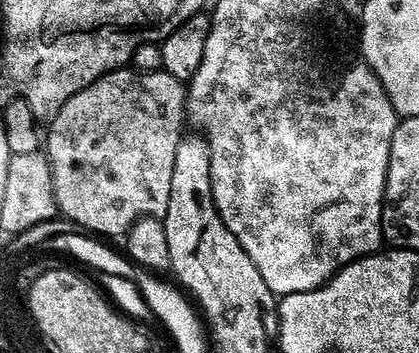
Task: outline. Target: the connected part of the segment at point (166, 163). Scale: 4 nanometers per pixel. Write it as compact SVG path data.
M120 69L110 71L97 81L85 85L69 101L61 105L61 109L46 124L45 154L51 166L53 177L53 197L55 209L60 216L64 215L76 228L90 233L96 237L109 237L107 235L126 236L127 230L134 225L143 215L162 217L167 212L169 205L169 185L173 181L173 157L177 157L177 145L185 134L185 120L187 118L187 89L184 80L173 77L168 71L137 71L134 69Z

